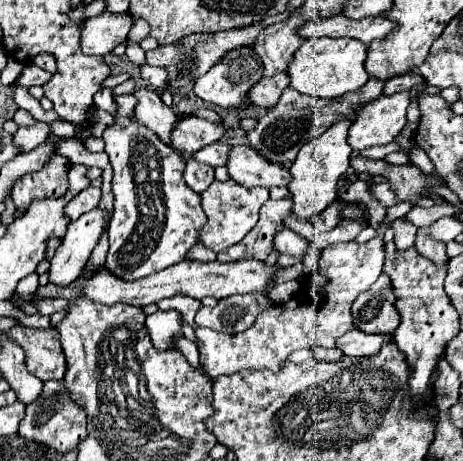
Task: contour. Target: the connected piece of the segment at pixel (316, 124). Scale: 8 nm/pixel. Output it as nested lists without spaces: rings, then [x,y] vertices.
[[[369,78],[369,82],[357,90],[357,92],[351,92],[351,94],[343,94],[339,98],[333,98],[333,100],[323,100],[323,98],[311,98],[311,96],[303,96],[303,94],[297,94],[295,90],[291,88],[285,88],[279,104],[275,108],[271,108],[257,124],[255,130],[247,132],[247,138],[251,142],[251,146],[255,150],[259,150],[265,158],[269,158],[269,162],[279,162],[279,164],[285,164],[285,162],[293,162],[293,158],[297,156],[297,150],[301,150],[303,146],[303,140],[313,140],[317,136],[321,136],[325,130],[329,130],[335,122],[339,122],[341,118],[345,120],[351,120],[353,118],[353,110],[363,104],[363,102],[371,102],[375,98],[381,96],[383,92],[383,80],[377,80],[377,78]]]

